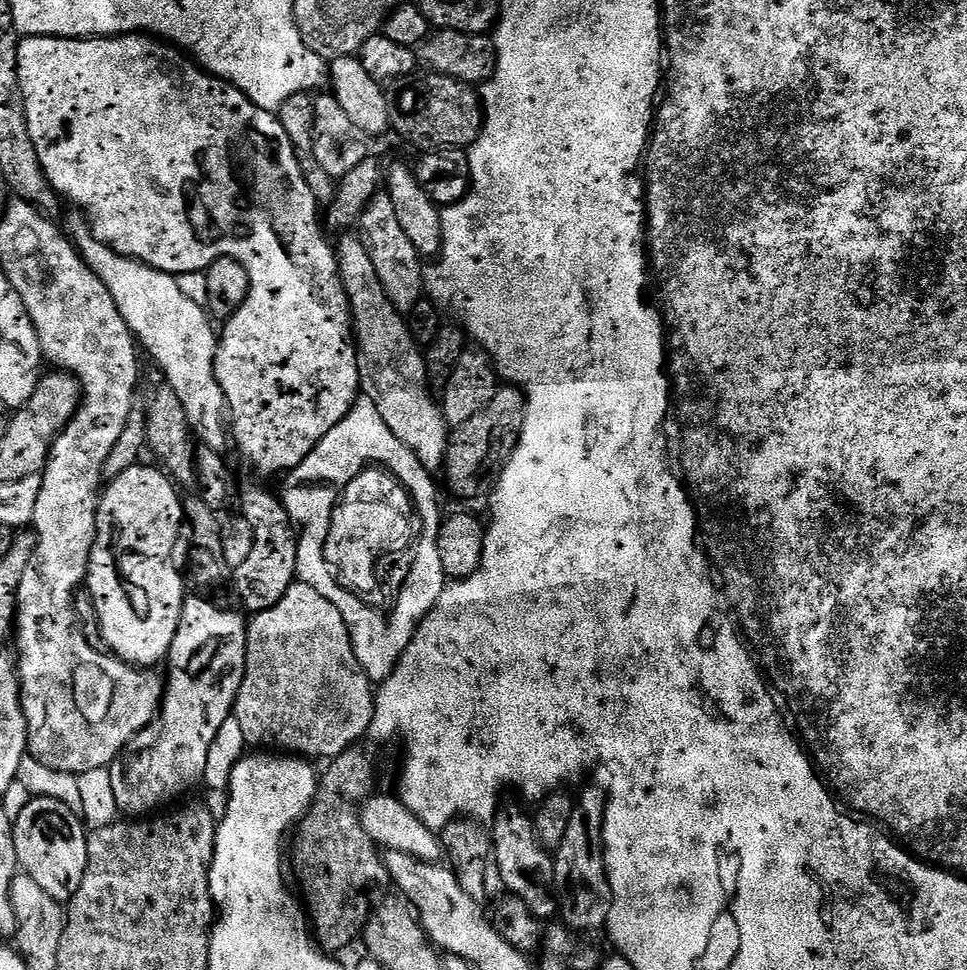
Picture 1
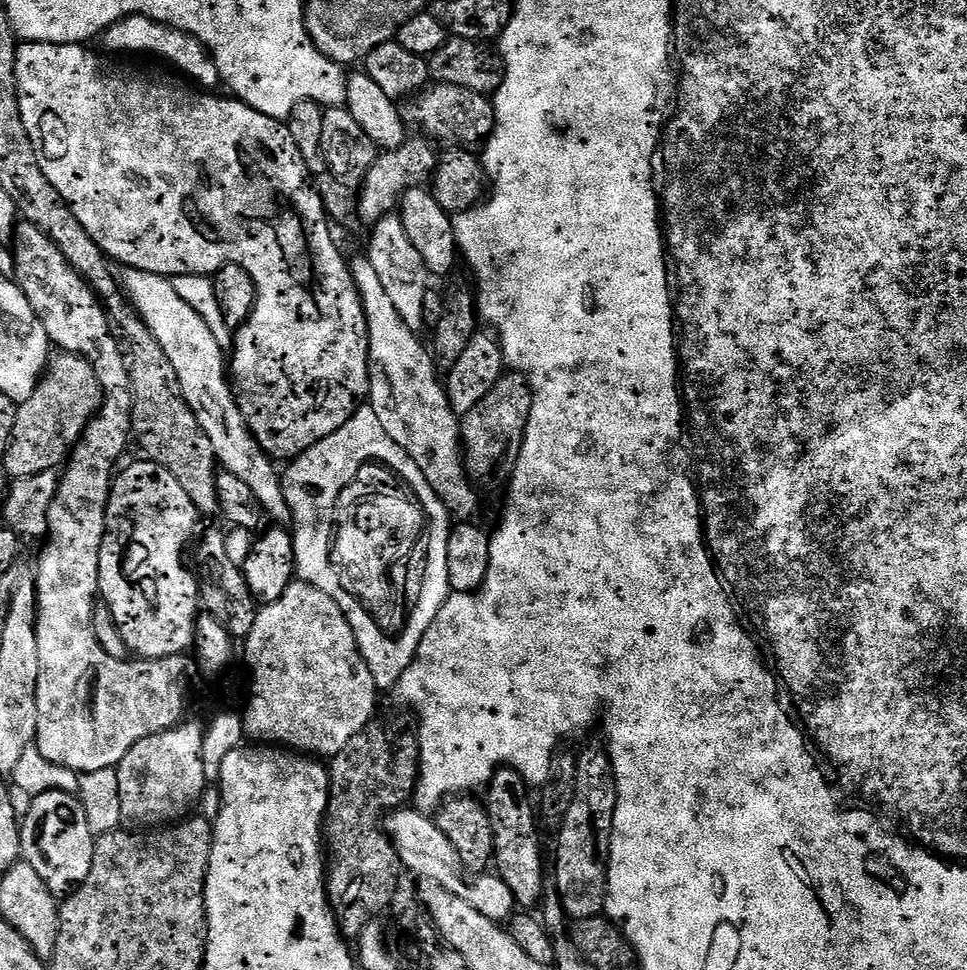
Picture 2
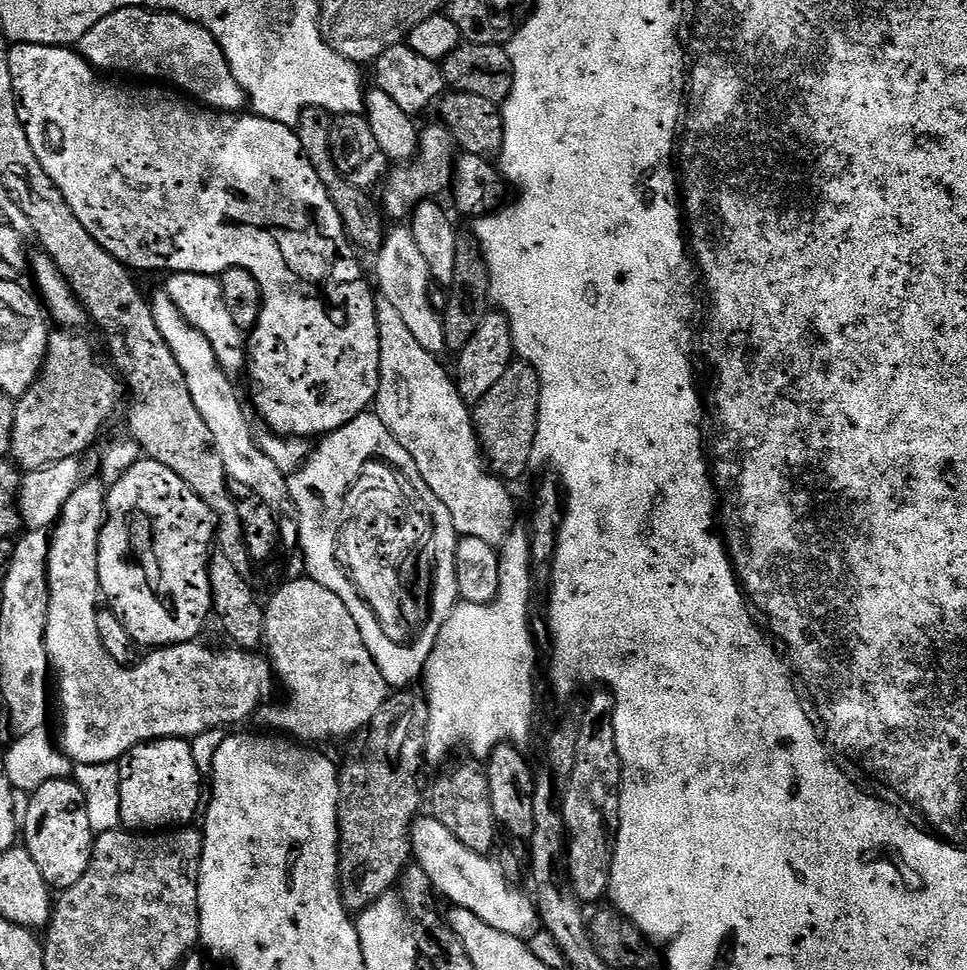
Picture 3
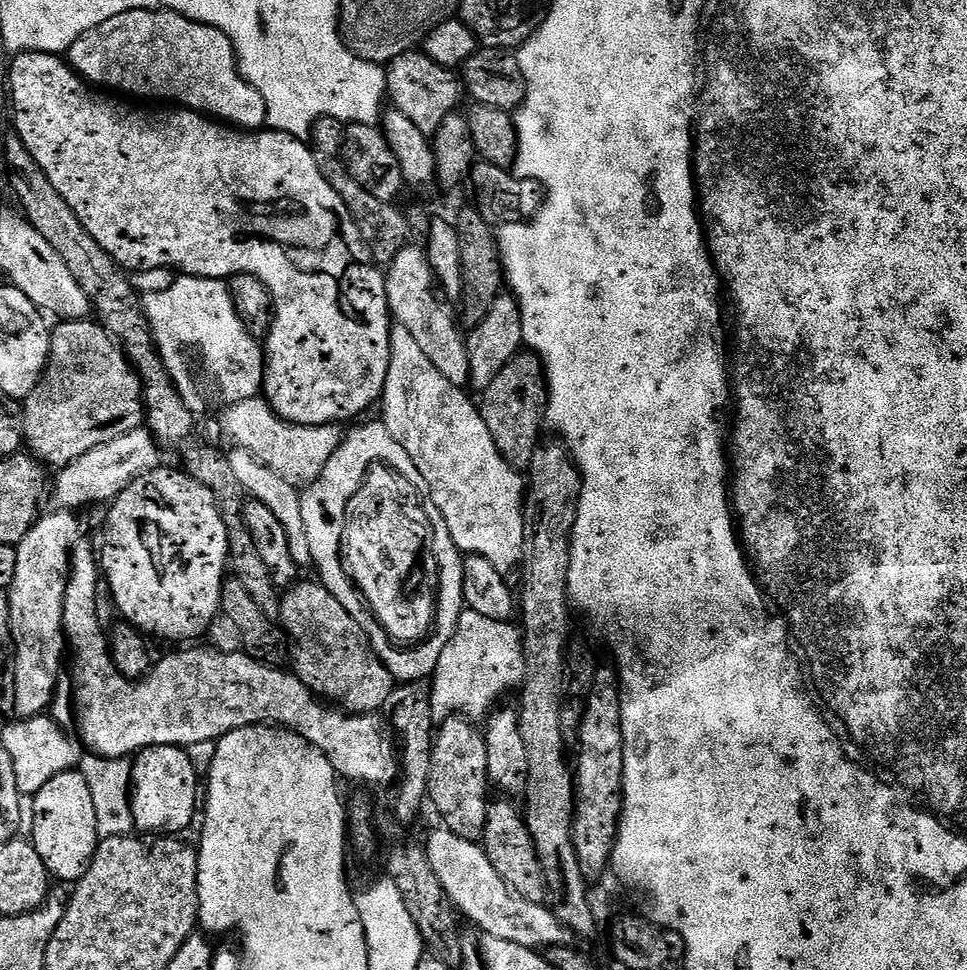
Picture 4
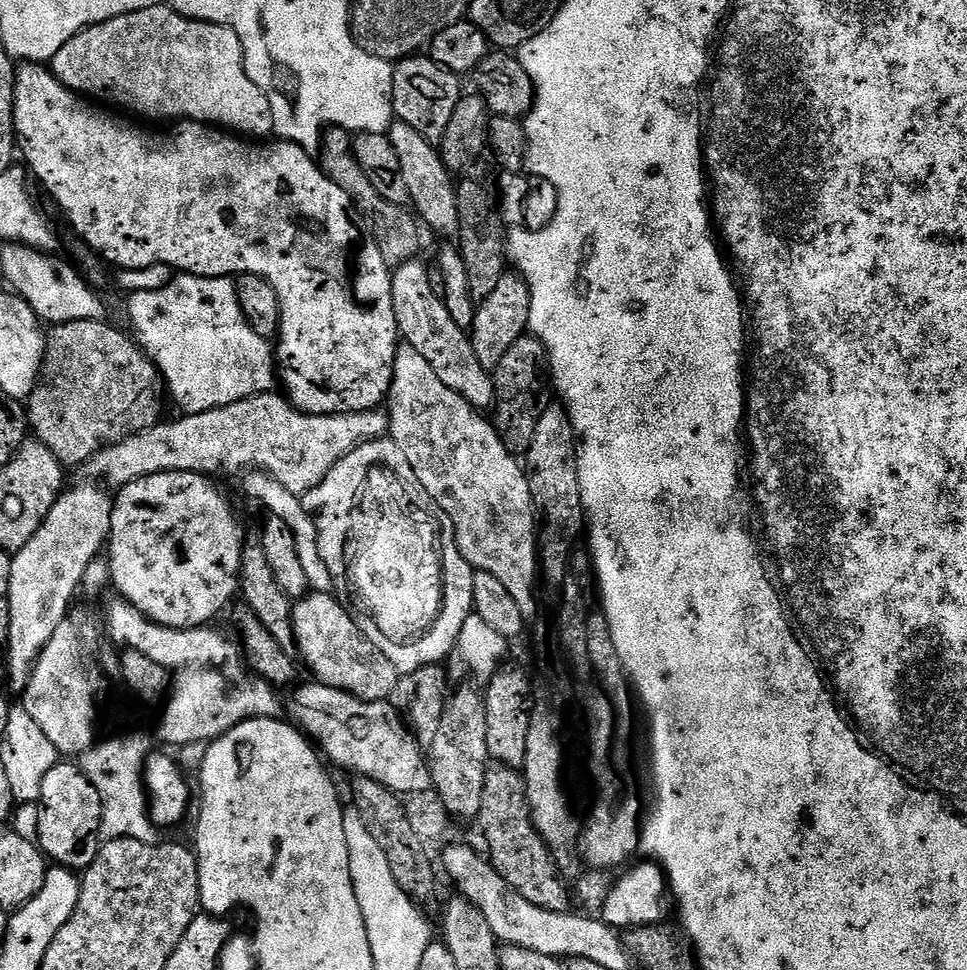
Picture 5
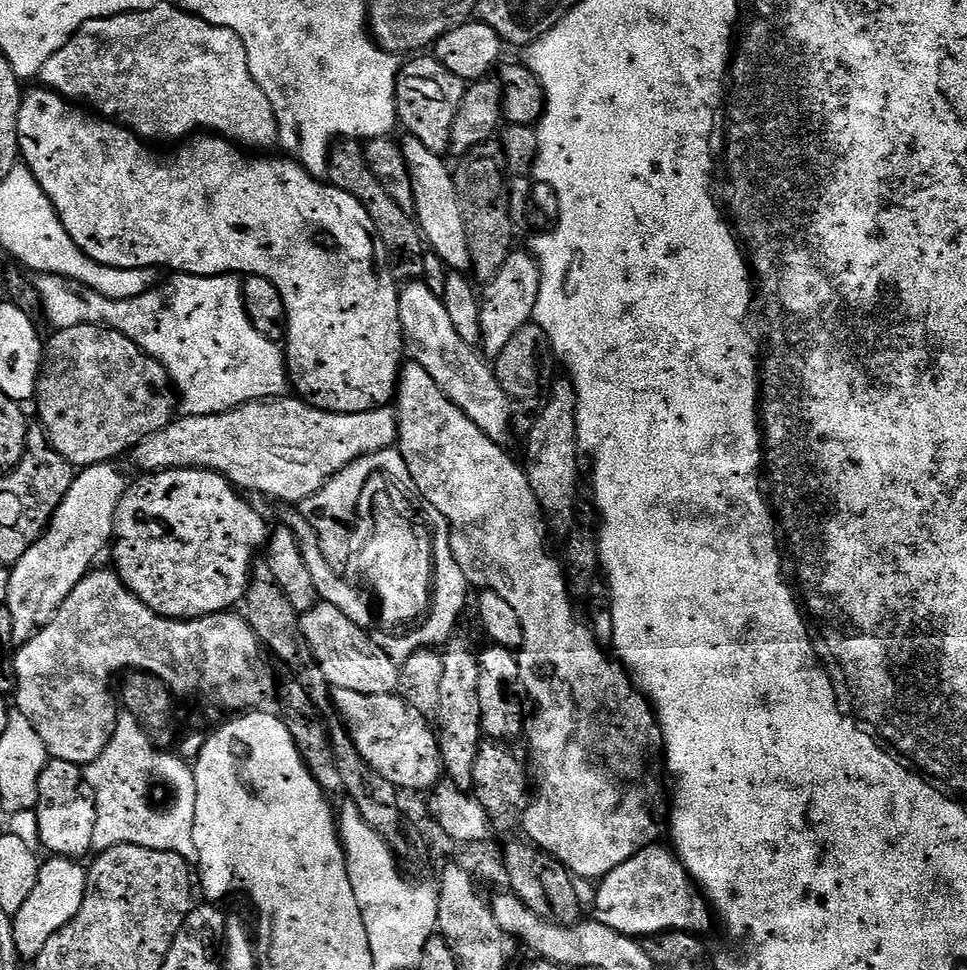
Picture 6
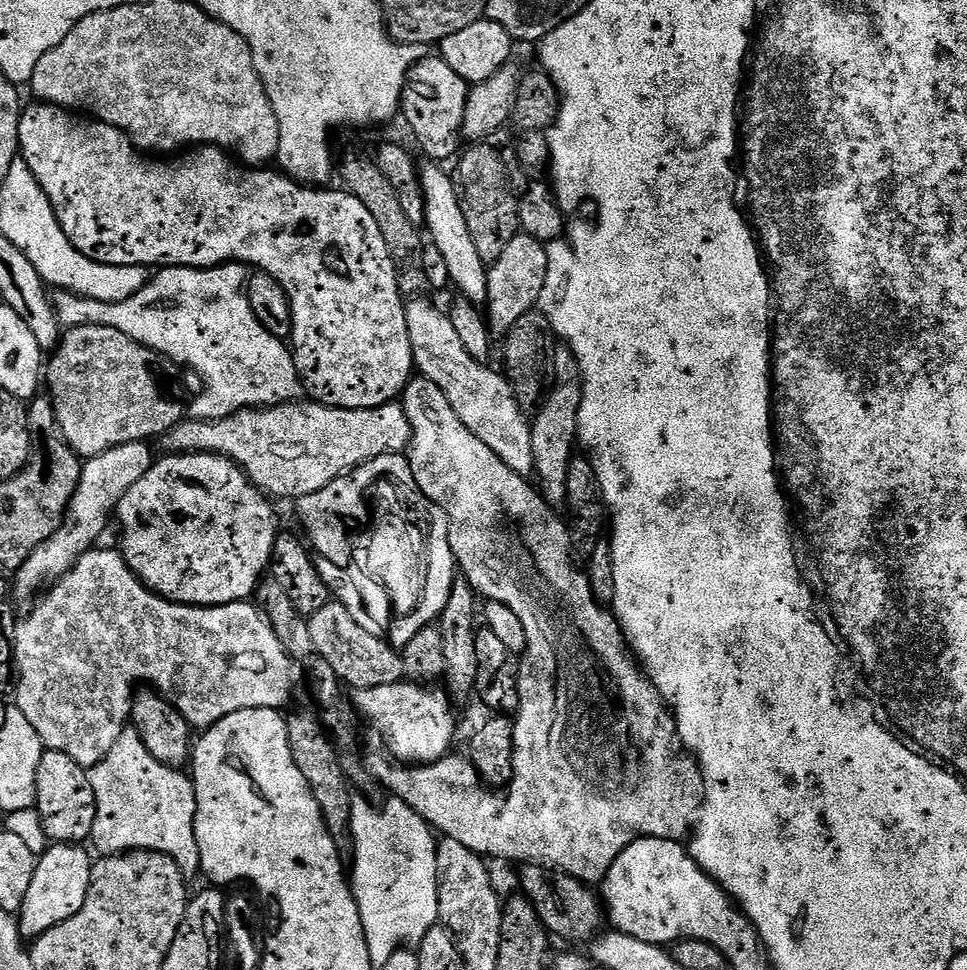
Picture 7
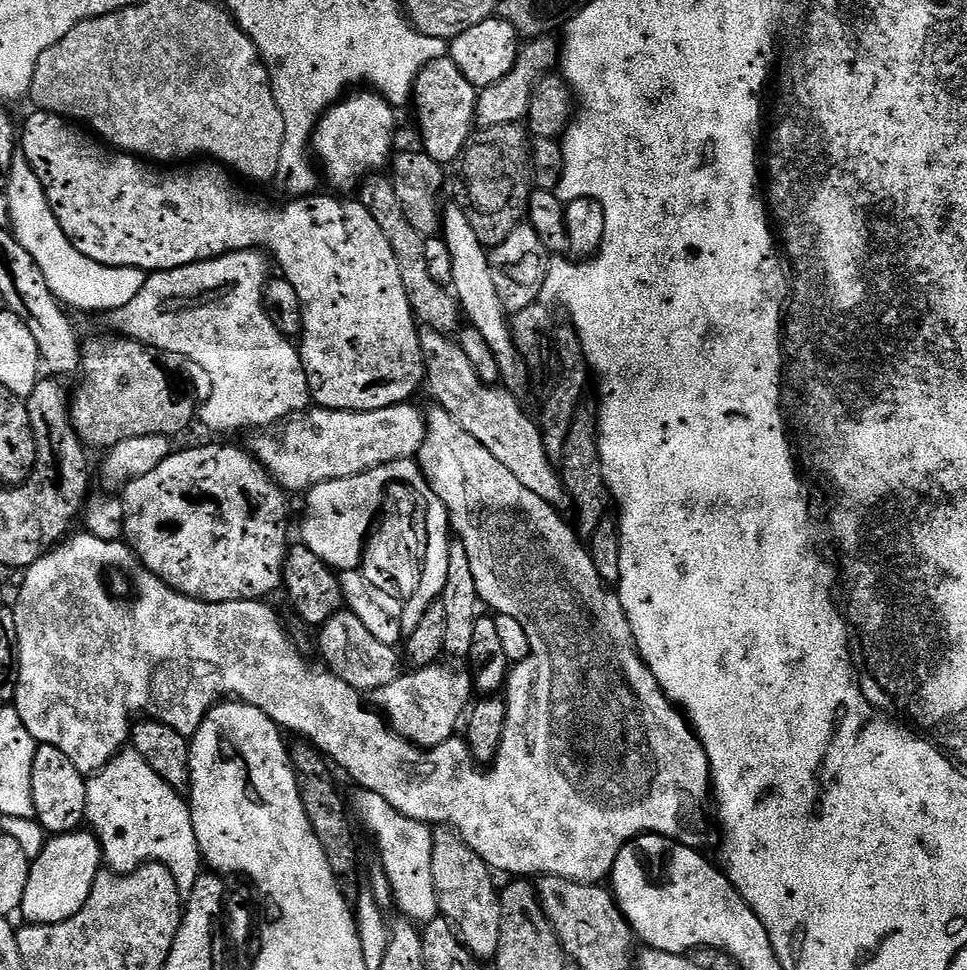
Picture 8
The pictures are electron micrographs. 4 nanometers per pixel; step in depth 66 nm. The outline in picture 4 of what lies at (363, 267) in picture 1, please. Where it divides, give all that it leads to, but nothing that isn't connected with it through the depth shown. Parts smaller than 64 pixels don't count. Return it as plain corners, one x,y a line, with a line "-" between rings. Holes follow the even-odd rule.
397,323
391,325
382,422
390,434
394,434
394,442
398,442
398,446
410,454
410,462
414,462
418,470
421,485
440,511
439,519
461,553
486,558
490,566
511,574
515,568
517,571
521,567
524,559
526,480
498,454
494,440
490,438
490,430
486,430
486,424
482,422
479,407
464,391
461,385
452,384
450,378
442,378
438,366
434,366
434,362
422,354
417,340
410,335
410,330
406,330
406,326

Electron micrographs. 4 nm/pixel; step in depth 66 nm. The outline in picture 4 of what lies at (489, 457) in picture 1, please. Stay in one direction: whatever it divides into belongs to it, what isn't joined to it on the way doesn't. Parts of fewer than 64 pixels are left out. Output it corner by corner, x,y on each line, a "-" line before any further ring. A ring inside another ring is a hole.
524,350
498,373
498,378
479,397
478,407
486,430
494,440
498,454
510,467
517,470
527,469
532,463
538,445
541,443
540,424
545,423
548,407
548,381
539,356

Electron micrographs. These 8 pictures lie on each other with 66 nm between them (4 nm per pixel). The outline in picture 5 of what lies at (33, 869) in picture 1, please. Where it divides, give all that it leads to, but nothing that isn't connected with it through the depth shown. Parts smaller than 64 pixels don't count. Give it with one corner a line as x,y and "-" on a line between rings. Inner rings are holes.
57,762
54,770
46,774
34,814
38,818
38,847
53,865
73,870
90,867
96,855
100,853
102,843
100,839
102,806
98,790
90,786
79,763

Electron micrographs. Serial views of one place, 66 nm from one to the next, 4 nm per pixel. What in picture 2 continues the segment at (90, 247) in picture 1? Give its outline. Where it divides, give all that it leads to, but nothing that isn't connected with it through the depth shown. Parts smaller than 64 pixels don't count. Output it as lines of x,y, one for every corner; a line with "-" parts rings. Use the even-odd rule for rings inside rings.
124,268
122,287
124,295
138,310
142,322
150,326
150,334
154,334
162,350
166,350
166,358
170,358
174,374
178,374
182,394
190,410
194,410
202,430
206,430
210,446
214,446
219,467
236,475
240,481
246,482
246,486
254,490
254,498
258,498
265,513
271,519
272,516
276,519
273,521
291,521
292,511
284,497
284,481
281,473
278,468
276,472
277,465
273,457
262,450
262,446
254,439
248,428
246,418
236,401
236,395
232,393
225,349
218,342
218,338
214,338
210,326
202,322
194,306
186,306
186,302
182,302
178,290
174,290
171,279
167,276
150,274
137,268

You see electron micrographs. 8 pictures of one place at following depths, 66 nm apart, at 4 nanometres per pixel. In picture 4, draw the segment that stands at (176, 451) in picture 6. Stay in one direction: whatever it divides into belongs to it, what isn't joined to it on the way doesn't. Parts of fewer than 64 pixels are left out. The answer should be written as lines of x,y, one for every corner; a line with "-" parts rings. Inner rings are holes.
259,395
237,404
227,405
224,412
224,432
237,448
246,448
256,460
274,470
282,478
291,480
297,486
307,486
319,476
320,471
331,458
332,451
340,447
342,432
335,424
302,426
280,419
-
141,426
130,430
130,434
121,434
118,438
110,438
110,442
102,442
102,446
94,446
94,450
86,450
82,458
70,462
66,467
59,469
56,475
56,489
52,492
51,507
56,510
77,510
83,504
104,504
115,500
122,490
137,480
139,476
144,476
147,472
153,472
154,469
161,467
165,463
165,453
162,451
152,433
147,427

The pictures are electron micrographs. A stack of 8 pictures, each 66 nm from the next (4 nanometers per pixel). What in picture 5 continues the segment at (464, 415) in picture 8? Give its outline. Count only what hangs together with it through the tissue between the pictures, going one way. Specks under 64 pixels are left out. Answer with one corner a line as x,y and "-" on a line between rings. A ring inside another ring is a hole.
413,258
401,264
399,268
392,272
392,301
394,302
394,314
396,315
396,331
402,337
403,343
414,346
426,362
430,362
430,367
434,369
434,374
442,378
454,394
462,394
466,402
470,402
472,407
477,410
488,410
496,403
496,386
489,369
484,368
478,362
478,354
474,354
474,346
470,339
469,333
450,318
450,310
446,310
444,301
438,294
433,293
430,286
430,279
427,278
428,269
424,264
419,264
419,259

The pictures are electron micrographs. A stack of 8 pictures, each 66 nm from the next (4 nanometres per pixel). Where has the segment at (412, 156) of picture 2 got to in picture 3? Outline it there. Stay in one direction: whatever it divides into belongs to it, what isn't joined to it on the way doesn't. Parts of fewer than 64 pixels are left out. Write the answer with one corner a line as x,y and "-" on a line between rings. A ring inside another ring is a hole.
435,122
420,133
420,151
415,160
396,166
389,171
383,181
384,204
382,200
382,212
389,221
404,222
411,217
412,212
423,200
431,200
439,197
439,192
444,193
452,182
452,171
456,168
458,149
456,139
450,134
450,130
443,122

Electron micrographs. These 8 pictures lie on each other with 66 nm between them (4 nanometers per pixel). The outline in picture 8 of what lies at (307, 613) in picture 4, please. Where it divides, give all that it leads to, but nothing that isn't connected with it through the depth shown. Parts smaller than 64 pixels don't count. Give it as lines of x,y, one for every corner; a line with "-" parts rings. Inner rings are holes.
342,610
334,614
323,624
319,632
323,663
338,678
342,678
342,682
346,682
351,688
357,688
362,694
371,694
402,675
401,653
396,648
378,642
378,638
374,638
374,634
370,634
370,630
366,630
366,626
358,622
353,612

